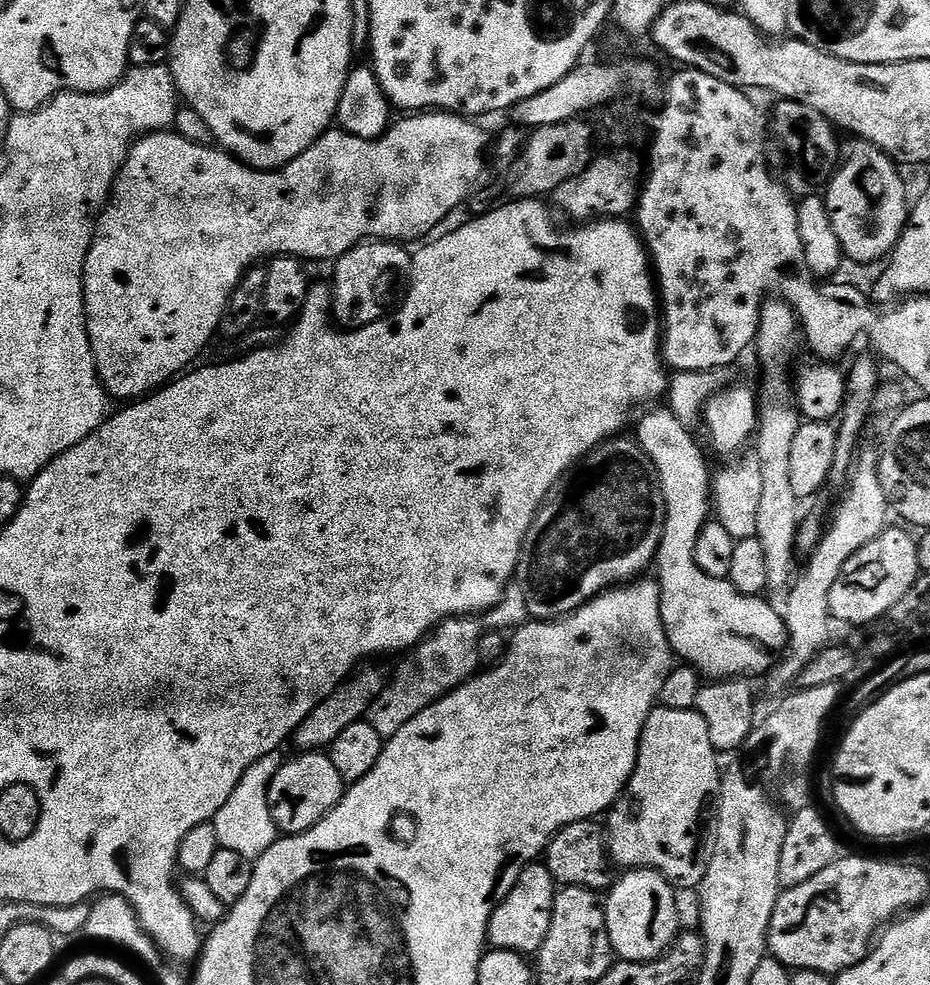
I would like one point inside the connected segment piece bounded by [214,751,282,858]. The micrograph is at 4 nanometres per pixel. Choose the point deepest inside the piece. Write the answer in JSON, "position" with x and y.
{"position":[242,824]}

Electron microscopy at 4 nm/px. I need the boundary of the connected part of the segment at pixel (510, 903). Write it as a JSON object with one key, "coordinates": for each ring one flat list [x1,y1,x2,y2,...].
{"coordinates":[[547,863,531,864,518,878,514,890,496,907,488,923,488,944,493,949,519,952,521,954,539,953,546,934,550,934,552,911,558,893,558,883,548,869]]}

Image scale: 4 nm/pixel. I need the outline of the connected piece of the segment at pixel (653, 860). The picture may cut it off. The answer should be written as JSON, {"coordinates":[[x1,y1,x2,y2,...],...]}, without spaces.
{"coordinates":[[663,706,653,708,648,716,646,726,640,735,640,749,636,759,636,770,630,781,630,796,636,799,636,805,633,808,620,808,616,806,607,813,606,835,608,838,608,855,617,865,621,864,624,870,639,870,642,868,651,868,654,872,660,872,669,884,677,889,692,888,699,889,700,884,706,878,708,873,708,863,712,861,712,846,714,843,714,805,722,791,722,775,720,776,720,764,716,761,718,750,712,745,710,740,710,726,706,724,706,718,701,712,695,710,670,710]]}

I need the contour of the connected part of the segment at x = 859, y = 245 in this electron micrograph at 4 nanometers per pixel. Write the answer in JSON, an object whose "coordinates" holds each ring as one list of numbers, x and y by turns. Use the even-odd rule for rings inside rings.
{"coordinates":[[859,138,851,141,853,144,850,152,845,155,841,166,829,179,828,190,824,192,827,202,828,216,834,226,835,233,838,234,841,248,845,257,856,264,876,264,880,259,891,257,896,251,896,244,900,237,904,235,904,229,908,226,910,215,910,200,908,204,908,188,904,185,904,180,900,177,901,169,897,161,893,160,887,152,882,151,878,146,874,146,869,140]]}

